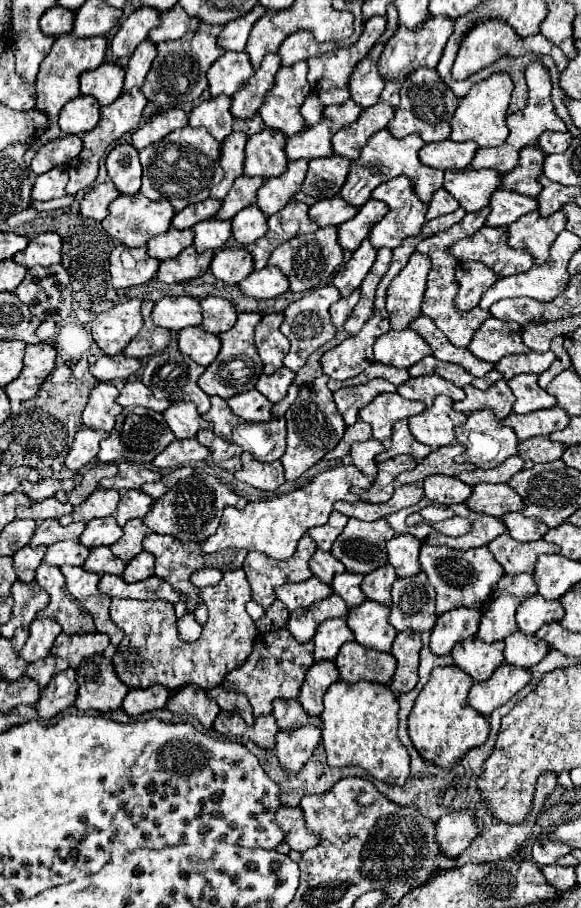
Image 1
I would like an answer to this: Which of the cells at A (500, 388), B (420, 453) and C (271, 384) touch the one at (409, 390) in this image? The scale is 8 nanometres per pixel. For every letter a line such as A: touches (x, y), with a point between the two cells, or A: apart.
A: touches (463, 398)
B: apart
C: apart

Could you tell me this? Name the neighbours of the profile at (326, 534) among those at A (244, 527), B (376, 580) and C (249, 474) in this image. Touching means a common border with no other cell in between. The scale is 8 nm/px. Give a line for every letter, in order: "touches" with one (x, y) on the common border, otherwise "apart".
A: touches (321, 524)
B: apart
C: apart

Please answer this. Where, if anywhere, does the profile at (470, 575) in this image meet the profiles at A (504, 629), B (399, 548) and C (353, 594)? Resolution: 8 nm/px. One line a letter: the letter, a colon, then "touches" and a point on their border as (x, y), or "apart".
A: touches (493, 594)
B: touches (418, 557)
C: apart

